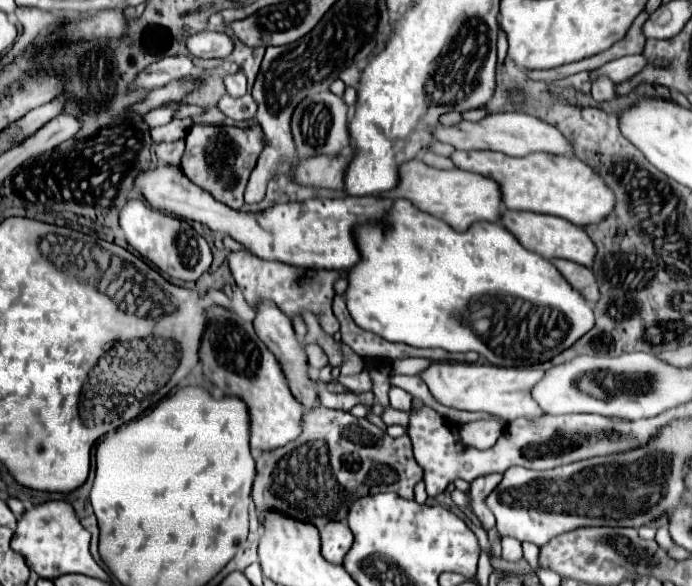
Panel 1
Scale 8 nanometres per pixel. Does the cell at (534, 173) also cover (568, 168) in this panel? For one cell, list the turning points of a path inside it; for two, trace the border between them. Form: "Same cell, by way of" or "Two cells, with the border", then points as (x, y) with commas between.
Same cell, by way of (551, 174)

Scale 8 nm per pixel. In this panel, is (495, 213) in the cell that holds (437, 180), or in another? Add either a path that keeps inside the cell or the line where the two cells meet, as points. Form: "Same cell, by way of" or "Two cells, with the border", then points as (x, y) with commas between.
Same cell, by way of (457, 188)

